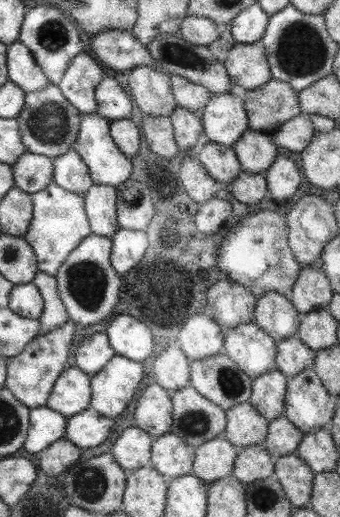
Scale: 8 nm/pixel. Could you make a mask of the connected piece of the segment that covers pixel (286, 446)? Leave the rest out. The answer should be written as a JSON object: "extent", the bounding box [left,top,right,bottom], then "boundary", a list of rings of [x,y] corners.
{"extent":[262,417,303,458],"boundary":[[[285,417],[269,421],[268,435],[262,440],[263,448],[276,458],[294,454],[303,438],[303,433]]]}

